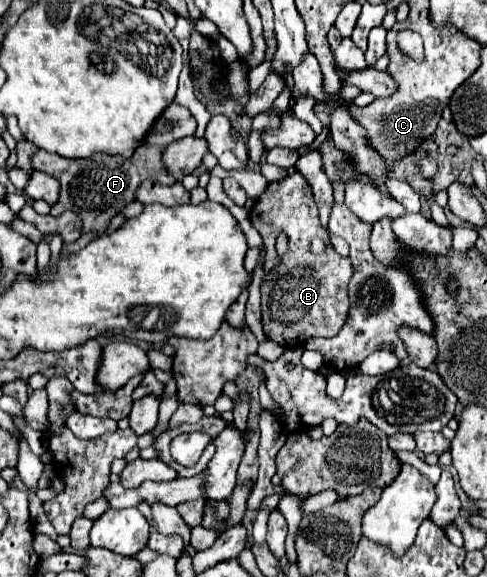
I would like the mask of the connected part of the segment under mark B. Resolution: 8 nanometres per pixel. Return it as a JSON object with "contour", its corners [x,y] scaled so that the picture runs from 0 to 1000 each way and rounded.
{"contour":[[[598,296],[577,314],[552,317],[548,331],[524,348],[511,376],[544,421],[544,470],[556,470],[569,459],[569,404],[585,400],[598,418],[593,438],[573,456],[569,480],[536,490],[544,581],[581,601],[610,601],[634,584],[684,584],[696,577],[717,546],[721,525],[713,494],[725,466],[721,452],[684,432],[671,397],[663,397],[655,383],[655,362],[626,307],[614,296]]]}

